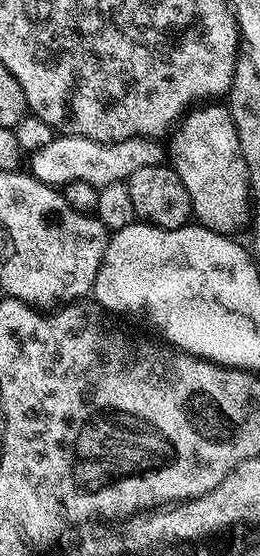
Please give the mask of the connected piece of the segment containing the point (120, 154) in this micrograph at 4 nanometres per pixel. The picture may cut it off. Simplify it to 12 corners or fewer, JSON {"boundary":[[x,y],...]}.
{"boundary":[[57,135],[30,154],[41,183],[100,187],[164,164],[158,140]]}

